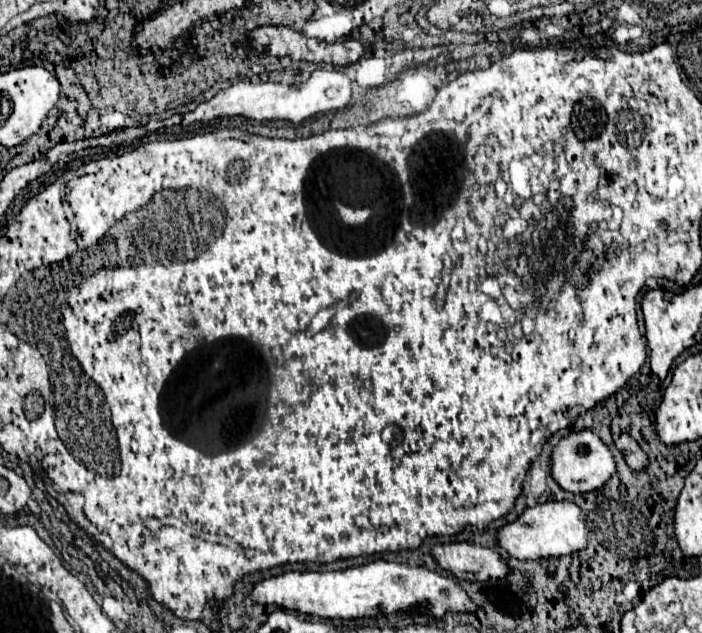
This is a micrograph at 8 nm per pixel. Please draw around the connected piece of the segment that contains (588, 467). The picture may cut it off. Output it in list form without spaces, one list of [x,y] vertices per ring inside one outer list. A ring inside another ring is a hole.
[[[591,430],[571,432],[569,436],[561,438],[559,444],[551,452],[551,478],[567,492],[591,492],[601,488],[613,474],[615,474],[615,460],[609,448],[601,442],[597,434]]]

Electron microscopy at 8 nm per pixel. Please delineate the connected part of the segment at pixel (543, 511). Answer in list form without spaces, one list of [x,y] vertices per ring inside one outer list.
[[[543,502],[527,506],[523,514],[501,526],[497,530],[497,544],[509,552],[509,556],[519,560],[539,560],[539,558],[559,558],[579,552],[587,546],[587,526],[579,506],[573,502]]]

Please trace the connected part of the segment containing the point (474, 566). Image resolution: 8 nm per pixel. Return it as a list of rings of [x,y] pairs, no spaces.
[[[469,542],[435,544],[431,556],[441,568],[453,572],[459,580],[505,578],[511,572],[497,550]]]

